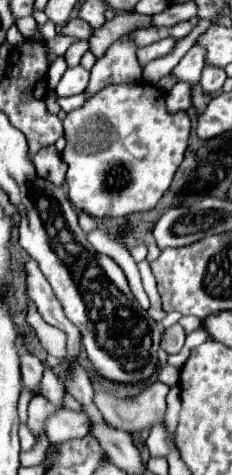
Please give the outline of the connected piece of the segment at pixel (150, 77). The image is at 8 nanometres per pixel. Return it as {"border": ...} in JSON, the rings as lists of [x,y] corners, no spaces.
{"border":[[[201,19],[199,25],[197,25],[187,37],[183,37],[181,43],[177,43],[175,49],[173,49],[169,55],[165,55],[165,57],[161,57],[161,59],[155,59],[155,61],[151,61],[149,65],[145,65],[145,67],[143,67],[143,81],[155,85],[161,77],[169,75],[169,73],[173,71],[173,67],[181,61],[181,57],[193,47],[195,39],[197,39],[207,27],[211,27],[211,25],[213,25],[213,21],[209,21],[209,19]]]}

